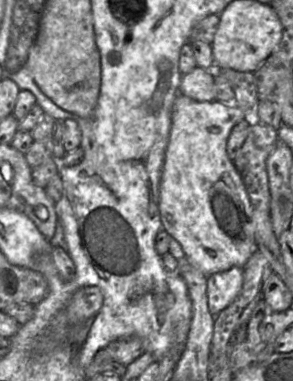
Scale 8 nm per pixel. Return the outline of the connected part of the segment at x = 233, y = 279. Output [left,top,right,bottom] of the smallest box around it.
[207,267,244,317]

